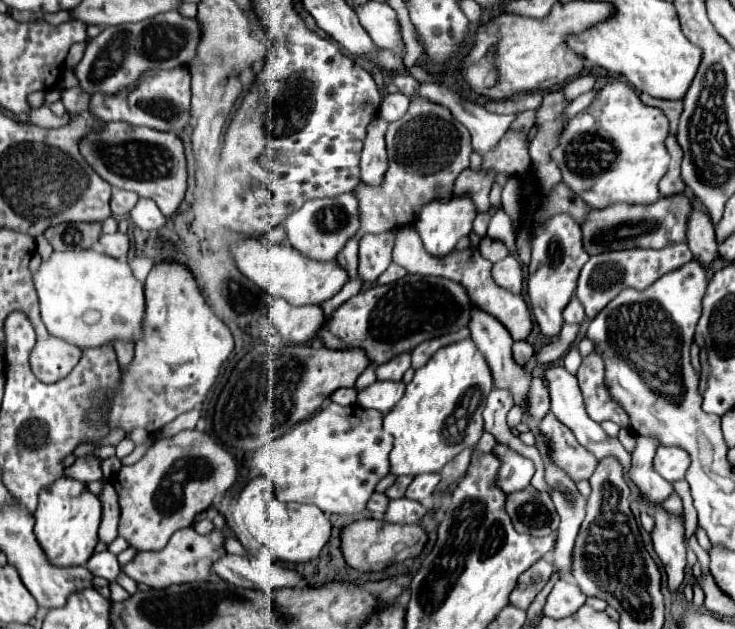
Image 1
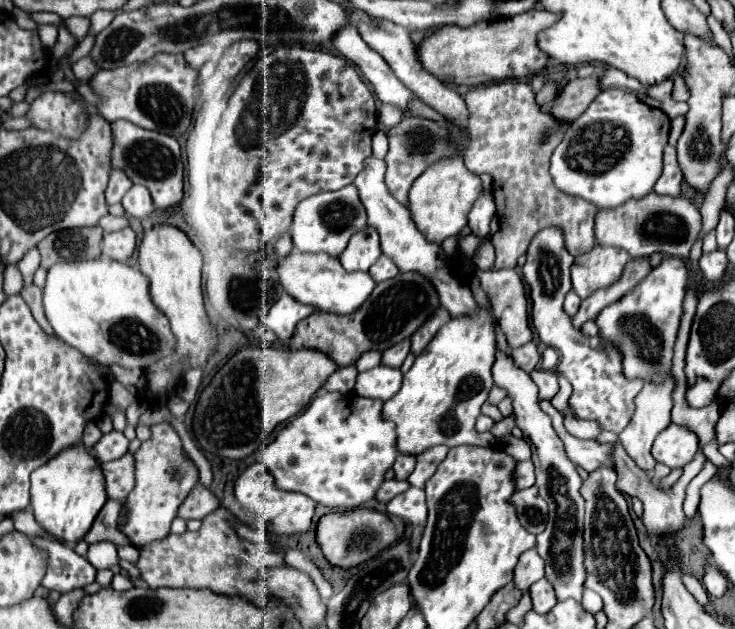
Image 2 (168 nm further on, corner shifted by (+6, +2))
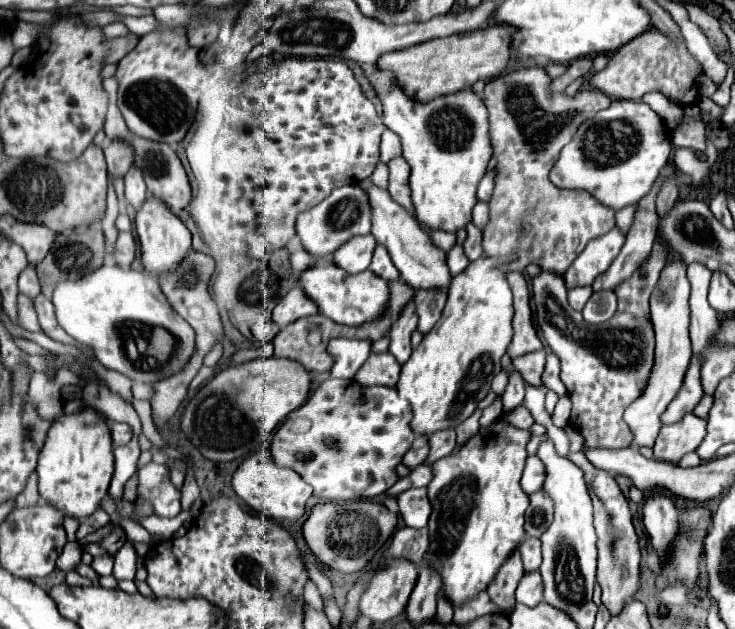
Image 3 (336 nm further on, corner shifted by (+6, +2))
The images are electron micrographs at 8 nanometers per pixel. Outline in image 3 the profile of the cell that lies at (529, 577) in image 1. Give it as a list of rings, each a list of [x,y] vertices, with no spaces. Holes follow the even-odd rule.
[[[526,537],[524,543],[520,545],[520,557],[524,563],[524,571],[532,573],[538,571],[540,567],[540,541],[536,537]]]

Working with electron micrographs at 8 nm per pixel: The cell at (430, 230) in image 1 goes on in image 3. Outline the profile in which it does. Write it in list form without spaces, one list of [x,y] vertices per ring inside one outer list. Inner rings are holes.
[[[372,65],[368,69],[364,67],[364,73],[382,101],[384,125],[400,135],[402,155],[412,167],[410,189],[416,221],[428,229],[448,233],[466,227],[472,221],[472,209],[478,203],[476,187],[492,157],[484,103],[470,89],[420,103],[404,93],[392,71]]]

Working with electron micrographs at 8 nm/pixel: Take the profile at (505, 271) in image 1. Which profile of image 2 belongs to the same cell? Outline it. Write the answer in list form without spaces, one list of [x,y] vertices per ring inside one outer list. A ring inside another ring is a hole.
[[[484,241],[478,251],[474,253],[472,257],[472,263],[478,267],[478,269],[490,269],[492,263],[494,263],[494,247],[490,241]]]

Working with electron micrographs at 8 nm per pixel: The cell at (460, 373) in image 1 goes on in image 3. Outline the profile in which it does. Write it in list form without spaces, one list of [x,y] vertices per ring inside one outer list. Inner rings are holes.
[[[480,257],[472,261],[462,273],[454,275],[448,289],[448,303],[440,321],[432,327],[430,333],[424,335],[422,343],[416,351],[412,351],[410,359],[404,363],[400,381],[396,385],[398,395],[410,403],[412,421],[410,427],[416,435],[432,435],[442,429],[456,429],[464,423],[476,409],[478,403],[488,395],[490,381],[496,373],[500,373],[500,359],[506,353],[512,341],[512,291],[504,273],[496,269],[500,261],[492,257]]]

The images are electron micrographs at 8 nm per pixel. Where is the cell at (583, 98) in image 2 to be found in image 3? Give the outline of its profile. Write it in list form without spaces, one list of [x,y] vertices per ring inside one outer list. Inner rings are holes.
[[[650,29],[648,33],[626,43],[620,51],[612,53],[606,69],[594,73],[588,85],[606,93],[612,99],[640,101],[642,95],[648,91],[660,91],[670,101],[690,105],[698,97],[698,89],[694,85],[694,77],[698,71],[700,65],[688,53],[686,43],[672,43],[658,29]]]

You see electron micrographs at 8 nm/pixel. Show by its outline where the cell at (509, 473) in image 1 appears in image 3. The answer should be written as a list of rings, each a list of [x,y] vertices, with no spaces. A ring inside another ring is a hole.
[[[528,457],[526,459],[526,467],[524,467],[524,475],[522,475],[522,489],[524,493],[534,493],[542,489],[542,481],[544,481],[544,465],[538,457]]]

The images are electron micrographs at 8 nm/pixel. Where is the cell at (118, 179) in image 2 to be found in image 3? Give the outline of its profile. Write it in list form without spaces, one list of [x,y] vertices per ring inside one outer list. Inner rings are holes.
[[[106,141],[104,155],[108,163],[110,183],[114,183],[116,179],[124,179],[128,169],[132,167],[132,149],[122,141]]]

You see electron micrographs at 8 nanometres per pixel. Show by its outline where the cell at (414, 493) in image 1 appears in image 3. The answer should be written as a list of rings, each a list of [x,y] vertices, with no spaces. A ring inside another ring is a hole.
[[[450,429],[450,431],[440,431],[440,433],[432,433],[428,437],[428,445],[430,445],[430,453],[426,457],[426,465],[432,465],[434,461],[450,455],[456,447],[456,433]]]

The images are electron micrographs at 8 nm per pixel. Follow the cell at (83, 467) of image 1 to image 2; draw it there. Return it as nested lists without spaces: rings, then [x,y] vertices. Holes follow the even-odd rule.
[[[110,431],[106,435],[102,435],[102,439],[94,445],[92,453],[100,463],[112,461],[116,457],[122,457],[128,451],[128,439],[124,437],[124,433],[120,431]]]

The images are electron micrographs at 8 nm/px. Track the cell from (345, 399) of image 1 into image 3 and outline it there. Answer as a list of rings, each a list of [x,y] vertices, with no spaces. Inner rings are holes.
[[[332,339],[328,343],[328,353],[336,359],[336,363],[330,371],[330,377],[352,379],[368,359],[370,345],[370,341],[360,339]]]

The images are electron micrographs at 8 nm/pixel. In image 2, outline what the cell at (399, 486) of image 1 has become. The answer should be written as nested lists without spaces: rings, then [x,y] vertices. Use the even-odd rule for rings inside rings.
[[[398,455],[396,463],[394,463],[396,479],[408,479],[410,473],[414,471],[414,465],[416,465],[416,457],[414,455]]]

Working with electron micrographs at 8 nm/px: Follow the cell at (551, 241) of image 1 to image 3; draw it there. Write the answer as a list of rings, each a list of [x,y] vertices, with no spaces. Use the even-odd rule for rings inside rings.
[[[654,243],[650,259],[614,290],[618,303],[616,315],[602,325],[582,327],[582,320],[574,321],[574,311],[568,305],[568,289],[562,275],[540,269],[532,279],[536,321],[548,347],[560,359],[560,379],[572,399],[570,425],[584,435],[588,449],[618,449],[628,447],[632,441],[632,433],[622,415],[624,409],[644,391],[654,363],[654,333],[648,319],[648,299],[660,279],[660,269],[666,265],[666,255],[668,249],[662,243]]]

